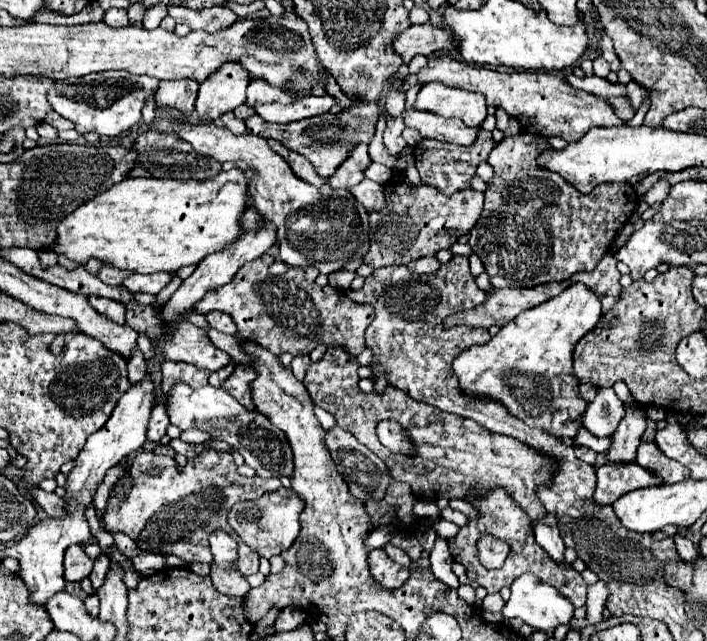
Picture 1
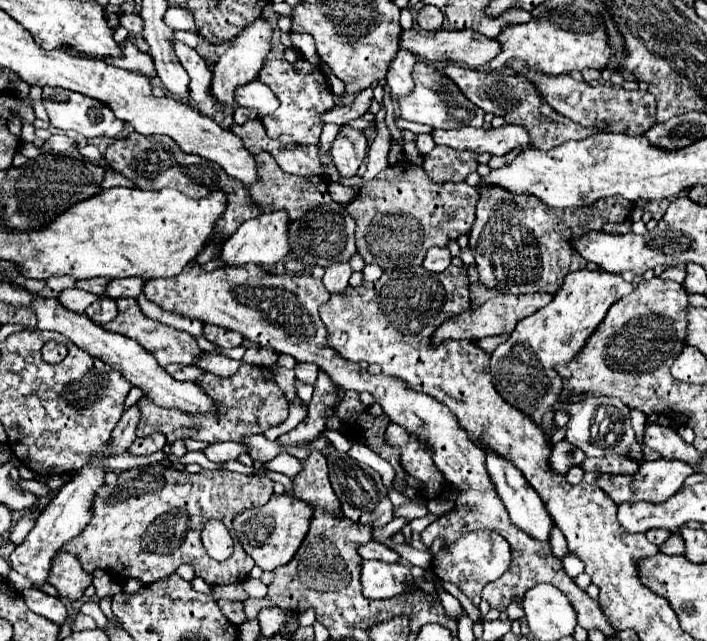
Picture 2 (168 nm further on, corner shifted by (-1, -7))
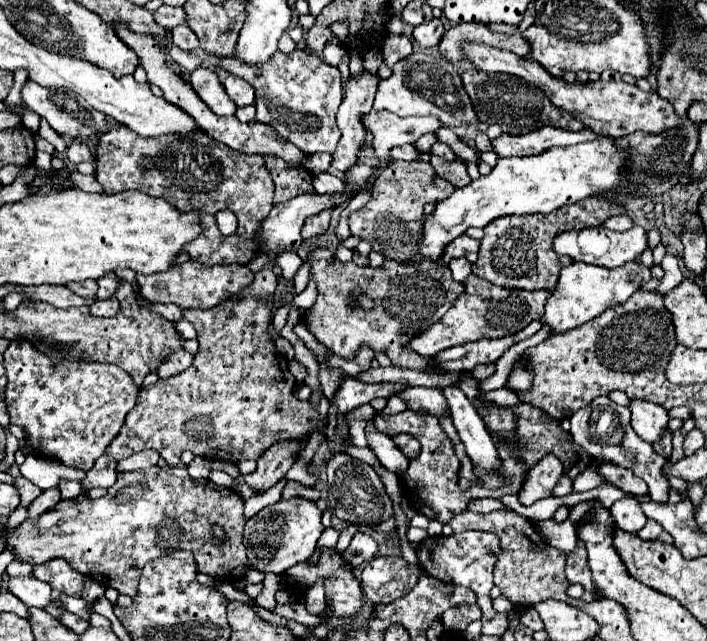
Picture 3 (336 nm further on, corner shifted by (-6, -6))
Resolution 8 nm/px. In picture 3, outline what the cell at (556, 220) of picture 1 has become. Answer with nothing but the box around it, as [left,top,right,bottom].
[473,199,627,291]

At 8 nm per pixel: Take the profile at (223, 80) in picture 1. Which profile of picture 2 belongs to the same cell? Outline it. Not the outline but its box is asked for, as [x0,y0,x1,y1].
[212,18,272,106]

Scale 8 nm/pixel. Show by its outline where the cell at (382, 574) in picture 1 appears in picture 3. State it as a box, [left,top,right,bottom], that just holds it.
[361,557,417,603]

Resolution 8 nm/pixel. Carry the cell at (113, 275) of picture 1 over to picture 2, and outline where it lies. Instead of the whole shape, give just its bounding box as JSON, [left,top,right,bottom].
[76,278,108,296]

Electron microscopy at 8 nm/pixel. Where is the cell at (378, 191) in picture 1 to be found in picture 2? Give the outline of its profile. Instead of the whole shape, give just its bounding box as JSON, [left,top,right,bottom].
[328,180,354,202]

